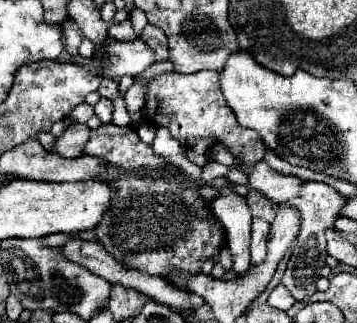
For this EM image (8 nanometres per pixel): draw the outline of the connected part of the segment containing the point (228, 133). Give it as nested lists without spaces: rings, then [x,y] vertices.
[[[205,70],[197,74],[159,74],[147,82],[147,96],[143,104],[143,118],[155,128],[167,128],[169,134],[185,148],[191,148],[197,140],[209,140],[211,144],[223,144],[237,160],[237,168],[253,168],[265,156],[265,144],[251,130],[243,130],[233,112],[227,108],[219,90],[217,72]]]

